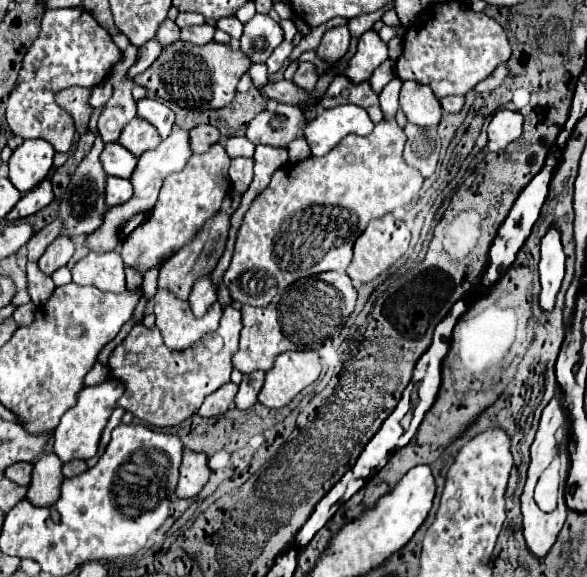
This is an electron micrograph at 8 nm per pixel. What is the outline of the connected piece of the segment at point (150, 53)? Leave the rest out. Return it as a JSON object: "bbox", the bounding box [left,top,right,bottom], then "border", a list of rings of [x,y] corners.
{"bbox":[126,39,162,81],"border":[[[156,39],[148,41],[146,45],[142,45],[142,47],[140,47],[140,51],[138,51],[138,59],[136,59],[136,63],[128,69],[126,79],[134,81],[134,77],[136,77],[136,75],[140,75],[142,71],[146,71],[146,69],[148,69],[148,67],[158,59],[160,51],[162,51],[162,47],[158,45],[158,41],[156,41]]]}

